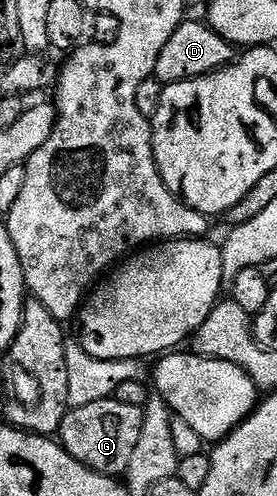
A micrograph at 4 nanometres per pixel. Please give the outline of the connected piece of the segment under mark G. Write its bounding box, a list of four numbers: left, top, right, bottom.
[59,398,146,478]

